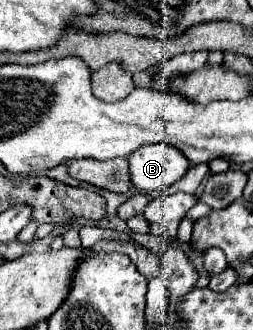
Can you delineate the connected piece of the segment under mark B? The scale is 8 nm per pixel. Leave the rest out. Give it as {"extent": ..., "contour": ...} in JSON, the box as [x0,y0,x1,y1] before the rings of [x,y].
{"extent":[129,143,191,191],"contour":[[[163,143],[139,147],[129,157],[131,181],[141,191],[163,191],[185,177],[191,163],[177,151]]]}

